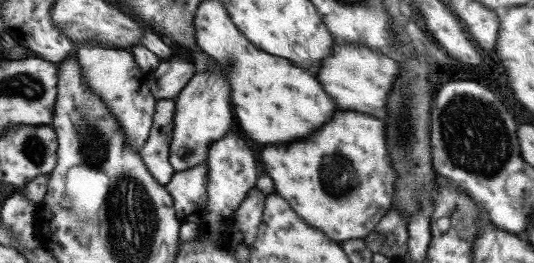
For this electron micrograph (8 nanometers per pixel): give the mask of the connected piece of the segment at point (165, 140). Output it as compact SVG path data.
M176 99L158 100L150 138L141 149L147 167L163 185L167 185L177 172L170 162L175 112Z

